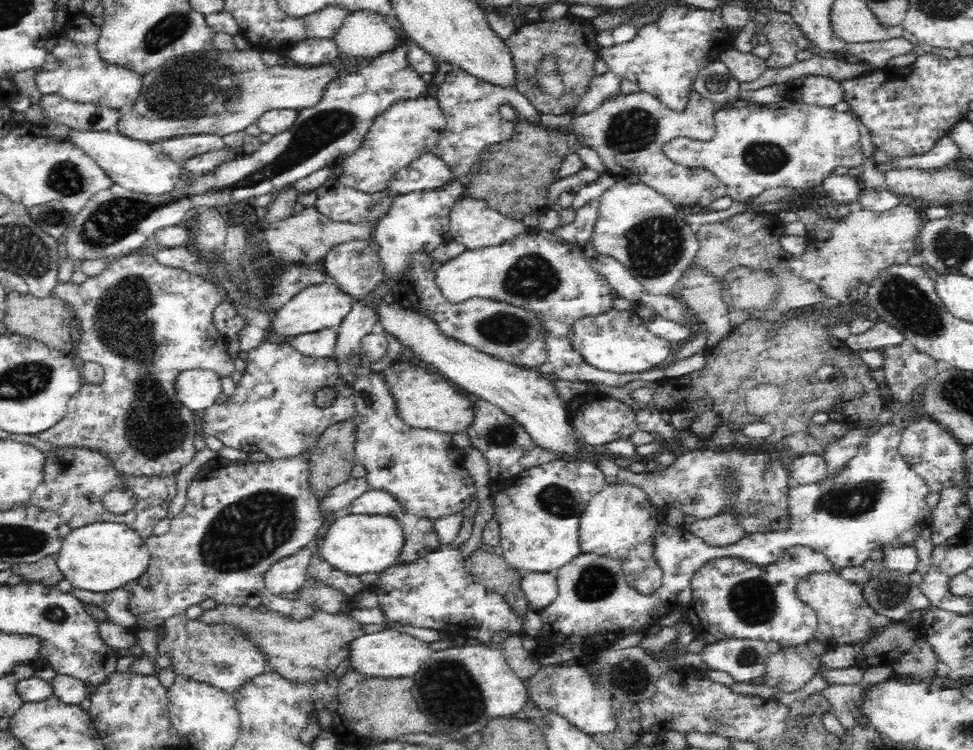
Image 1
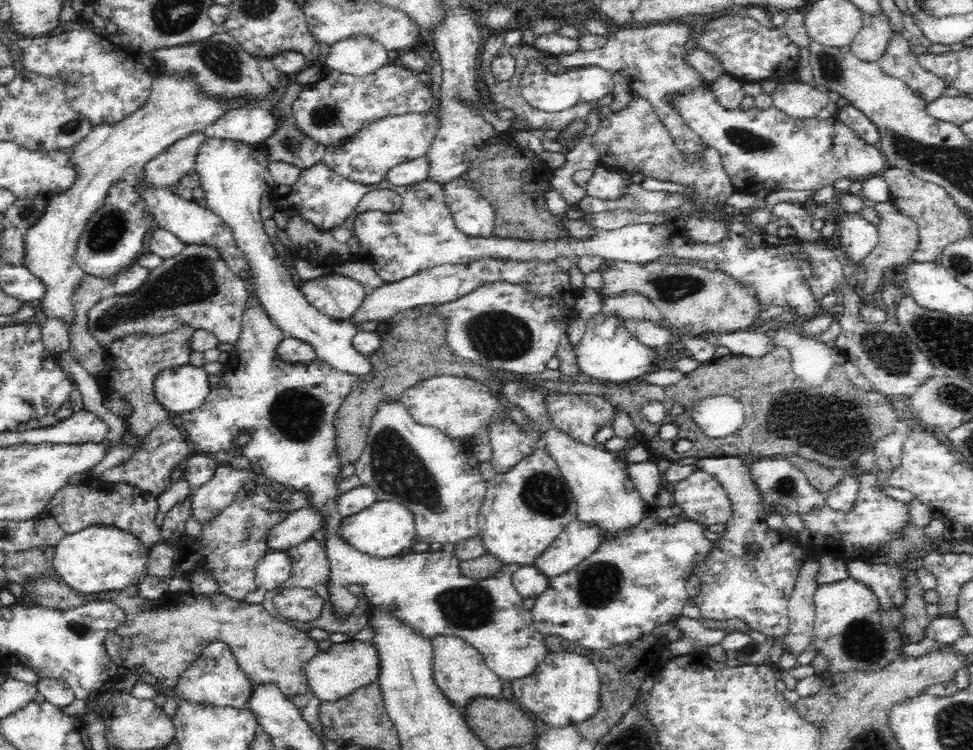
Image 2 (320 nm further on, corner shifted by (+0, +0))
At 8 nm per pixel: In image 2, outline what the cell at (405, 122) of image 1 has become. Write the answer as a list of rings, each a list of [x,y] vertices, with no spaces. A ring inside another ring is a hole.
[[[436,109],[379,118],[359,130],[350,142],[327,147],[322,163],[346,180],[376,186],[387,179],[388,172],[394,166],[425,156],[430,150],[438,125]]]

